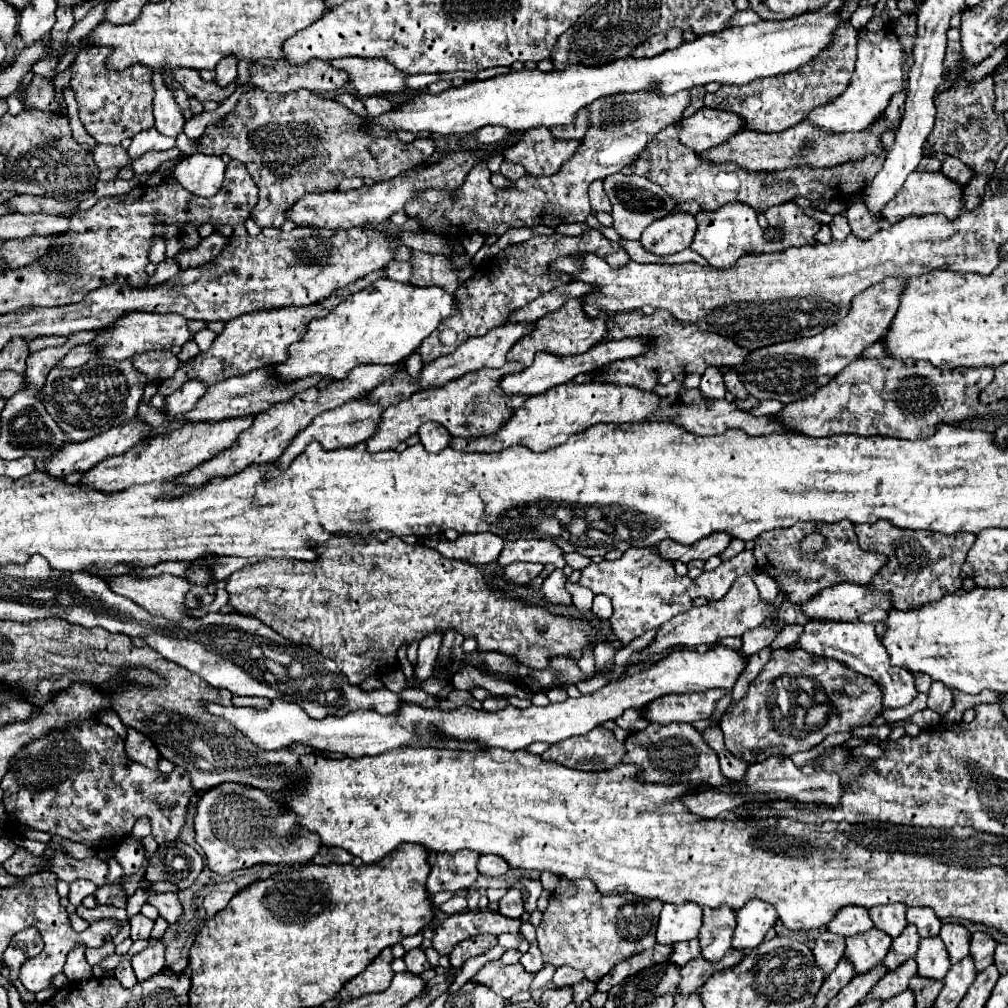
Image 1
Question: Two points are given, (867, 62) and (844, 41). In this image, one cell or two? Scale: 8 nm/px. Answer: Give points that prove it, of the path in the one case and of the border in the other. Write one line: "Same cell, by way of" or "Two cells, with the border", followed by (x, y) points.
Two cells, with the border (809, 117), (810, 111), (817, 109), (819, 106), (830, 104), (830, 101), (834, 101), (850, 84), (857, 59), (859, 31)

